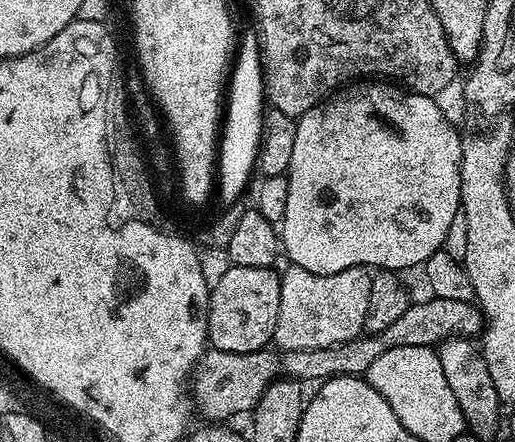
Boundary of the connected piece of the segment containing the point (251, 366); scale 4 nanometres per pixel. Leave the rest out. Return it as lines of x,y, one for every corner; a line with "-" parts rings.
429,297
426,303
410,302
409,308
396,318
387,329
374,335
364,333
351,341
331,345
327,349
299,349
282,351
266,349
255,353
227,353
226,351
206,350
191,372
191,403
205,421
229,421
232,415
252,412
253,406
263,397
267,385
282,377
295,379
308,385
312,379
324,381
335,375
355,375
364,377
371,361
387,349
403,345
436,348
445,339
477,337
487,326
486,316
476,302
443,300

